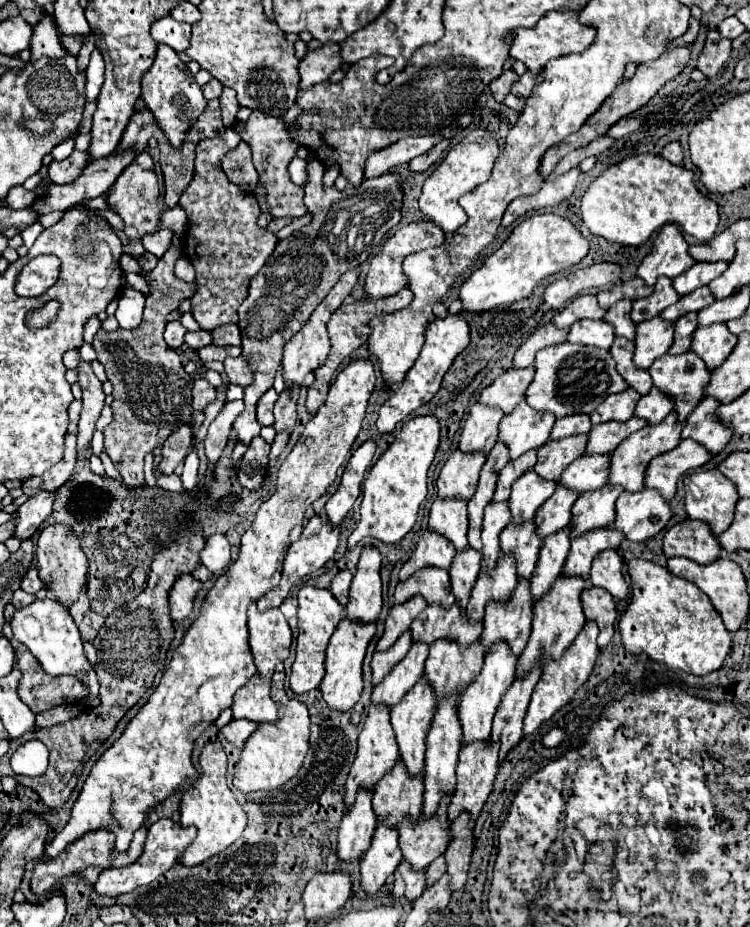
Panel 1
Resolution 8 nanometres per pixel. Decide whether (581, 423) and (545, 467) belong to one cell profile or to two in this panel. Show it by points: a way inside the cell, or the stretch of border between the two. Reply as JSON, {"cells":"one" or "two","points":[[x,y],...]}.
{"cells":"two","points":[[550,438],[563,439],[574,435],[583,435],[584,433],[589,433]]}

